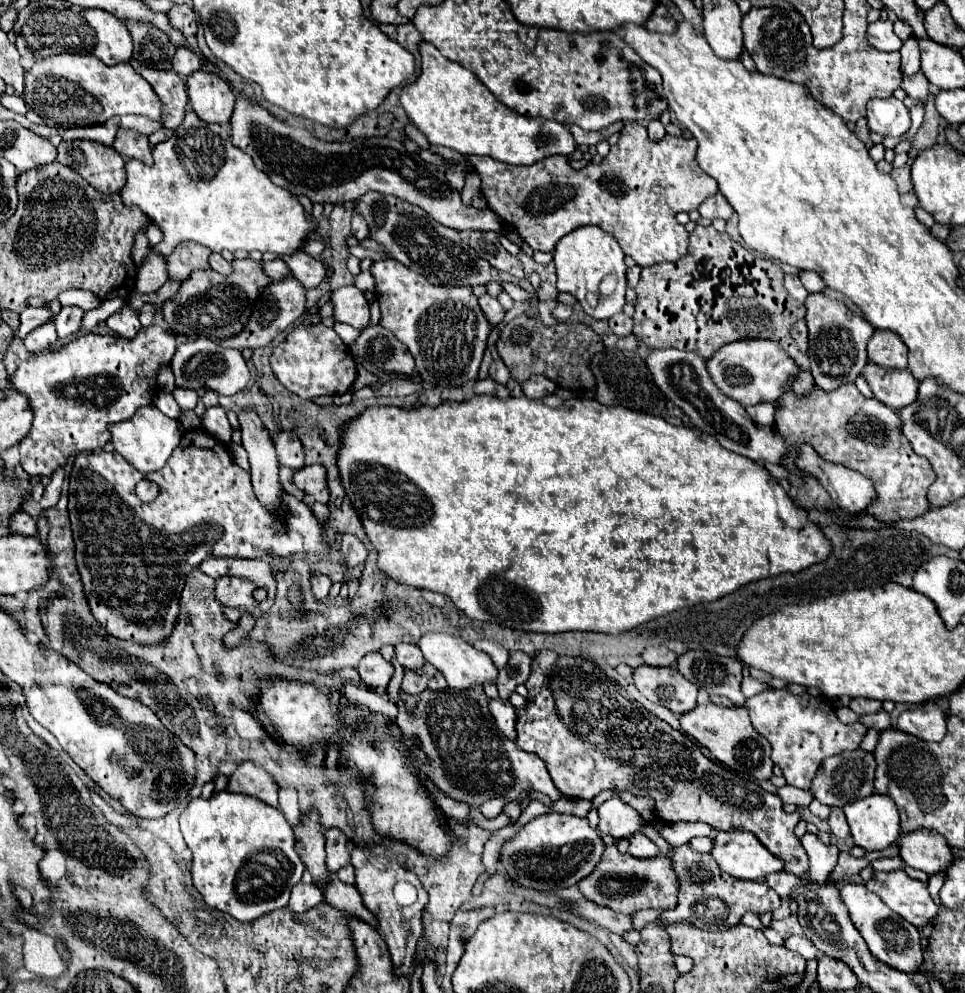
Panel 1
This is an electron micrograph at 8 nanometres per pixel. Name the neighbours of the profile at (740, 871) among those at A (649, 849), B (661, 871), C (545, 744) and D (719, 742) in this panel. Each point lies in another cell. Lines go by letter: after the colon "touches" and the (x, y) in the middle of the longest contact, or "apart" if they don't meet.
A: apart
B: apart
C: touches (759, 840)
D: apart

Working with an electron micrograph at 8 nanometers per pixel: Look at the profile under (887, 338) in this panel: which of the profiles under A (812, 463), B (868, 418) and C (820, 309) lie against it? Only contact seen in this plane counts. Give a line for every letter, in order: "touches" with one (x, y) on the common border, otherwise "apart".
A: apart
B: apart
C: touches (866, 346)

